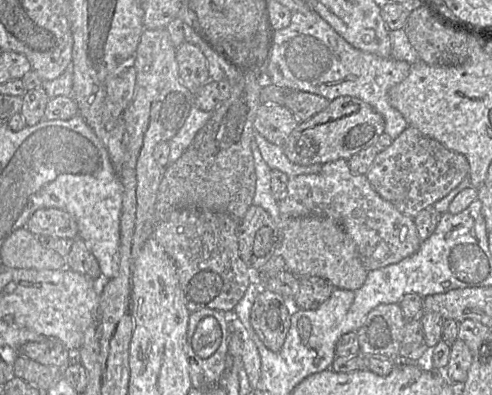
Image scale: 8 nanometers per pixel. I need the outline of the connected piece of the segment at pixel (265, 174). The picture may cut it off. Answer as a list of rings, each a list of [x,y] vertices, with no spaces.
[[[254,139],[251,142],[251,150],[256,173],[256,190],[253,204],[264,208],[272,217],[274,222],[282,227],[278,201],[274,197],[271,189],[271,168],[263,159]]]

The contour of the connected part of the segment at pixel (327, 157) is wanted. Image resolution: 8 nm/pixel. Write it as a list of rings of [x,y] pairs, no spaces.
[[[340,96],[310,119],[299,122],[284,143],[288,159],[301,166],[325,164],[338,159],[348,159],[359,151],[373,146],[384,133],[385,120],[371,105],[359,98]]]

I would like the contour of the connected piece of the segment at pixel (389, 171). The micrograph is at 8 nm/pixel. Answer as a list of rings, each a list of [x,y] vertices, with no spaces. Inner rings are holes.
[[[408,125],[389,147],[377,153],[365,175],[383,199],[401,213],[414,218],[420,211],[448,195],[469,175],[469,170],[469,162],[464,155]]]

